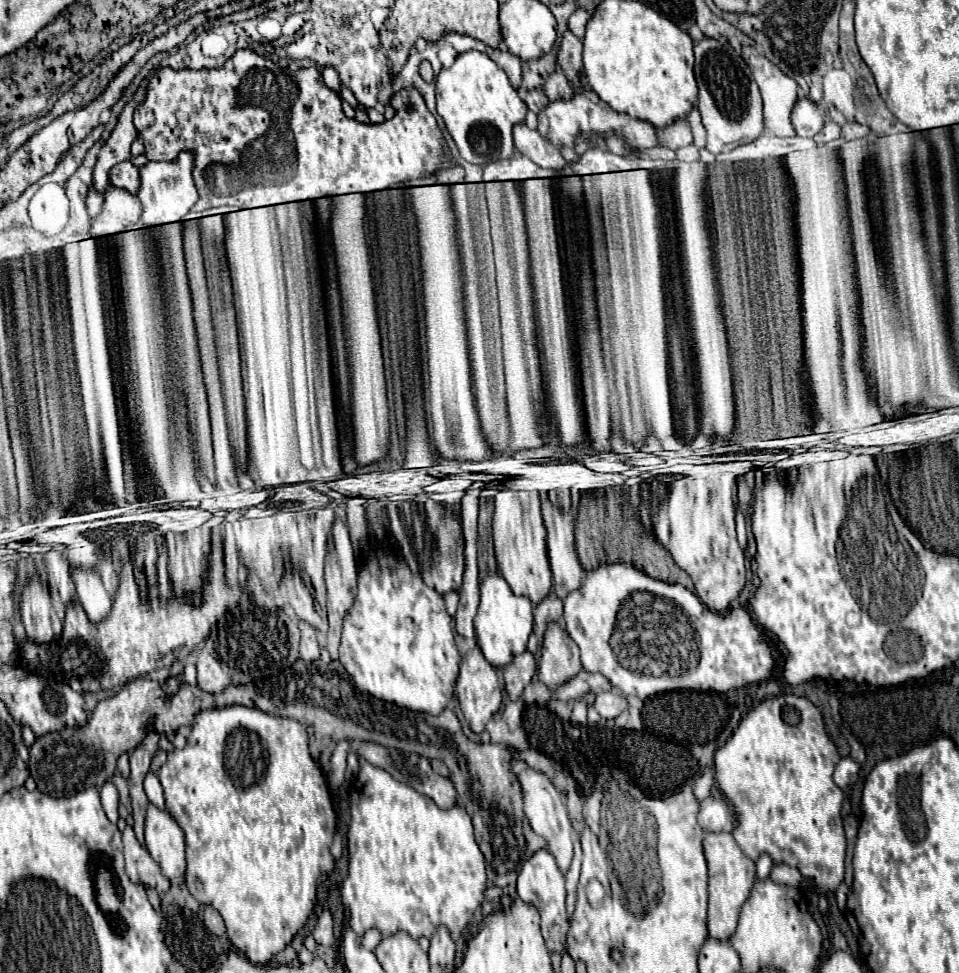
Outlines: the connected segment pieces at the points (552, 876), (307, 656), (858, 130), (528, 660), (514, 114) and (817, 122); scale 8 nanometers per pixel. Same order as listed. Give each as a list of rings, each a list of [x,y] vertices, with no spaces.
[[[540,849],[536,851],[524,865],[522,871],[518,873],[518,897],[524,903],[530,903],[538,909],[540,913],[540,927],[542,927],[542,935],[546,941],[546,947],[550,951],[566,951],[566,933],[568,933],[568,917],[566,917],[566,907],[564,907],[564,897],[566,897],[566,889],[564,889],[564,875],[560,873],[554,855],[548,849]]]
[[[300,621],[300,631],[302,631],[302,639],[300,639],[300,657],[304,661],[316,661],[320,659],[320,647],[316,643],[316,631],[314,627],[310,627],[308,623]]]
[[[846,123],[846,125],[842,127],[842,137],[844,137],[846,141],[852,141],[852,139],[866,137],[868,131],[870,131],[870,129],[864,127],[864,125],[860,125],[860,123]]]
[[[530,651],[516,655],[514,661],[504,669],[504,681],[510,701],[516,701],[522,695],[522,689],[530,683],[534,671],[536,671],[536,661]]]
[[[460,53],[452,67],[442,69],[436,79],[436,109],[452,135],[460,157],[474,165],[488,165],[492,161],[514,155],[512,127],[526,117],[526,103],[510,85],[506,73],[484,53]]]
[[[806,97],[798,99],[792,111],[792,125],[800,137],[814,137],[824,127],[826,121],[828,121],[828,115],[822,105],[816,105]]]

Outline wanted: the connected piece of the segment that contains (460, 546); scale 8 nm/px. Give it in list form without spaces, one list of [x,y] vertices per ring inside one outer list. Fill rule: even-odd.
[[[420,493],[410,501],[390,501],[386,509],[392,533],[400,537],[400,549],[412,573],[422,577],[424,583],[434,587],[438,593],[458,591],[464,573],[464,539],[460,533],[460,519],[450,517],[446,509],[426,493]],[[438,543],[440,549],[436,549]]]

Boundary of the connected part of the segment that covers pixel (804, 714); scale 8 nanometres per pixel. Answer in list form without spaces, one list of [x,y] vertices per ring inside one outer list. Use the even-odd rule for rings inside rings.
[[[780,695],[780,697],[772,697],[772,699],[766,699],[762,701],[758,707],[754,707],[738,725],[736,733],[716,751],[716,781],[718,781],[718,787],[720,791],[726,795],[726,799],[732,803],[734,807],[734,813],[736,813],[736,821],[738,825],[734,827],[732,835],[734,839],[738,841],[738,845],[742,847],[742,851],[752,859],[756,861],[760,855],[770,855],[774,865],[790,865],[790,867],[796,867],[804,877],[812,879],[814,881],[814,891],[818,895],[826,895],[828,891],[836,891],[836,887],[844,881],[844,855],[846,855],[846,839],[844,839],[844,825],[842,825],[842,801],[844,801],[844,793],[842,789],[832,781],[832,773],[834,773],[834,767],[836,763],[840,761],[840,755],[836,753],[836,747],[834,743],[830,741],[828,733],[826,733],[826,727],[824,727],[824,721],[822,721],[822,715],[820,711],[806,699],[806,697],[796,697],[796,695]]]

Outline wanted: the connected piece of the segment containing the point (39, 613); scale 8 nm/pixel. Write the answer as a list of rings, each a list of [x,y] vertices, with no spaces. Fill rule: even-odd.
[[[36,577],[30,579],[28,585],[22,589],[20,613],[26,627],[26,635],[34,643],[50,643],[52,639],[60,637],[62,621],[58,619],[50,603],[48,591]]]

